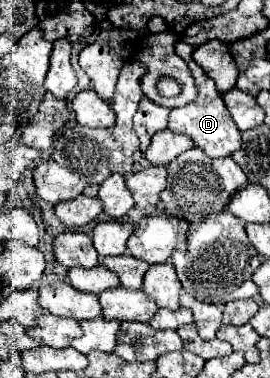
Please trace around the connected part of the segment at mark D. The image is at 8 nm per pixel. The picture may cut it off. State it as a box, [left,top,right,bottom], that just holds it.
[169,41,241,159]

